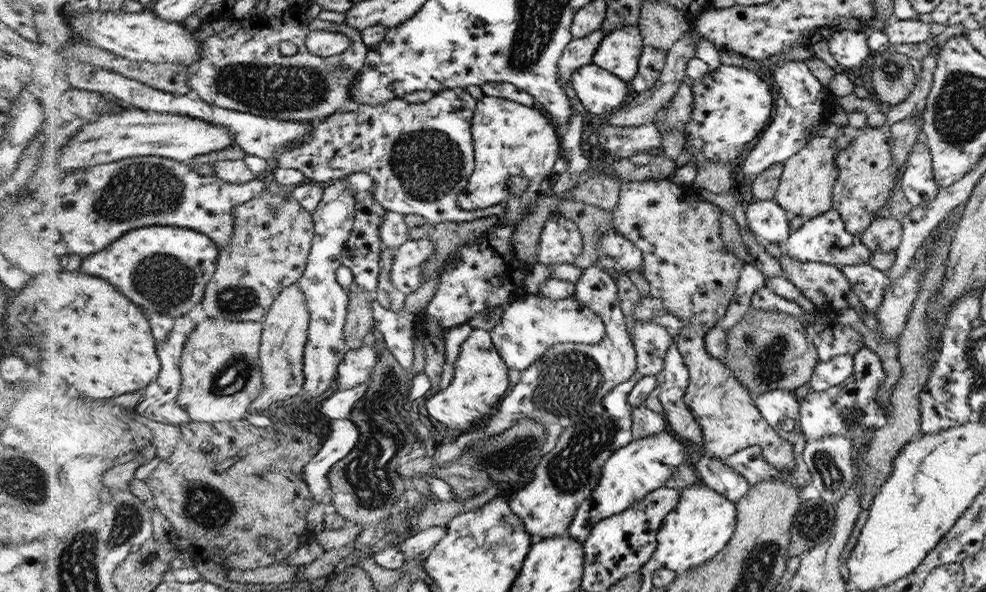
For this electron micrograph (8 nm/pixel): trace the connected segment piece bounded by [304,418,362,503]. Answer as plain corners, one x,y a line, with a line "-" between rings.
339,418
328,424
331,428
328,439
320,444
320,450
304,468
305,481
312,490
314,503
328,501
332,489
328,474
362,437
356,423
349,418

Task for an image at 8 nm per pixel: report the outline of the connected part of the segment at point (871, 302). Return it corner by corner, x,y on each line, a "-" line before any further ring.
866,264
844,265
840,270
848,278
854,294
858,296
864,311
874,313
880,309
886,289
891,283
887,272

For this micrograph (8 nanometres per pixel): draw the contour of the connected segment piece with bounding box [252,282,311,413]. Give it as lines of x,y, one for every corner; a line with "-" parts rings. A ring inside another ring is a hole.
296,282
283,290
273,310
265,316
265,333
261,348
265,389
261,397
253,404
252,412
267,413
276,402
288,400
299,394
304,388
304,354
309,338
311,312
306,306
306,294

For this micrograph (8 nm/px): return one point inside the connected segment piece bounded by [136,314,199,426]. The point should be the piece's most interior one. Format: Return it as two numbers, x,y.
160,403

